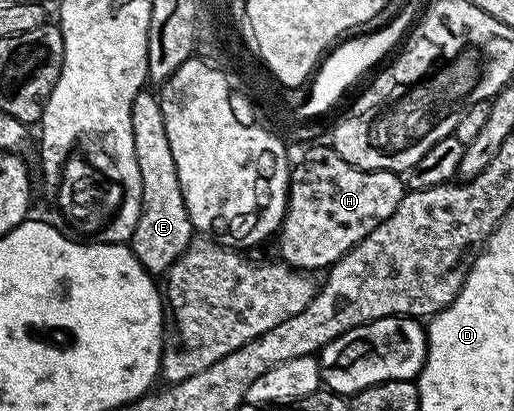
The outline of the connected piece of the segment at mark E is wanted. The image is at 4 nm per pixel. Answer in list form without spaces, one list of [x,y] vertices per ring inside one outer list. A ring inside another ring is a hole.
[[[143,89],[133,100],[133,152],[137,152],[137,168],[141,171],[141,216],[129,243],[131,251],[152,276],[166,275],[167,269],[185,252],[193,240],[193,227],[185,208],[185,196],[181,196],[181,180],[177,180],[177,164],[169,148],[169,136],[165,132],[165,116],[161,112],[158,93]]]

